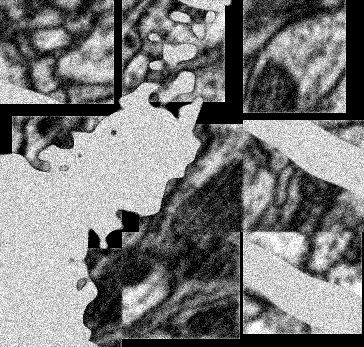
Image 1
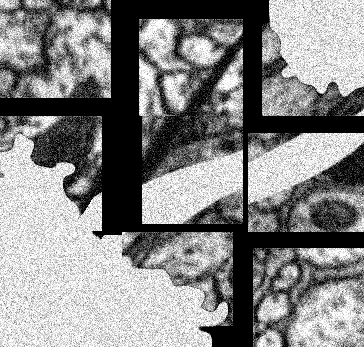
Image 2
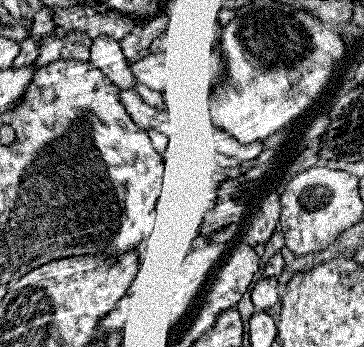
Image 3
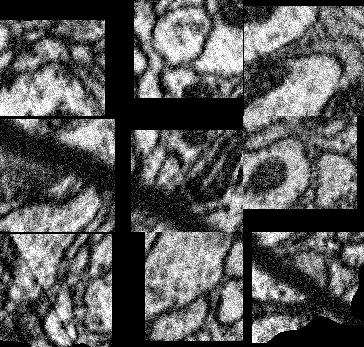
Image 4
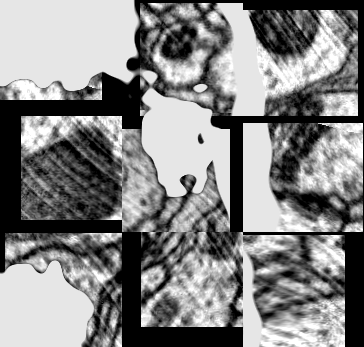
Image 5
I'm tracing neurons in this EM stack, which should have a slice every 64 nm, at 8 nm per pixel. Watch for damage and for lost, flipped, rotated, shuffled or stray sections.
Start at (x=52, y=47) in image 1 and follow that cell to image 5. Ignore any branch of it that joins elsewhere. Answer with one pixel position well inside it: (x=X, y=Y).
(x=182, y=52)

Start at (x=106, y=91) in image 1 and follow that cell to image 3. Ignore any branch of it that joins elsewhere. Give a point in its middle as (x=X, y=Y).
(x=226, y=168)

